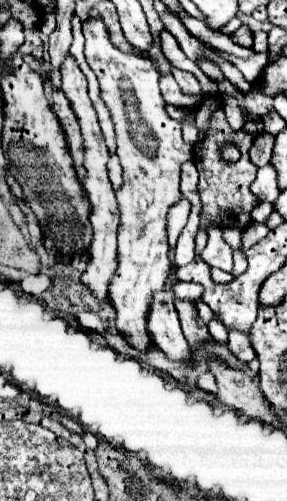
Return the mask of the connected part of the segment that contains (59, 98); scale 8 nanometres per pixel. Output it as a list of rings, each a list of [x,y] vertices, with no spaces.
[[[53,89],[53,113],[57,115],[61,127],[63,127],[63,133],[65,133],[65,139],[67,139],[67,145],[69,145],[69,155],[73,159],[73,167],[75,167],[75,173],[79,177],[79,181],[83,183],[85,175],[87,175],[87,169],[83,167],[83,159],[85,159],[85,147],[83,147],[83,135],[81,135],[81,129],[79,129],[79,121],[71,109],[71,103],[69,99],[65,97],[65,93],[61,89]]]

